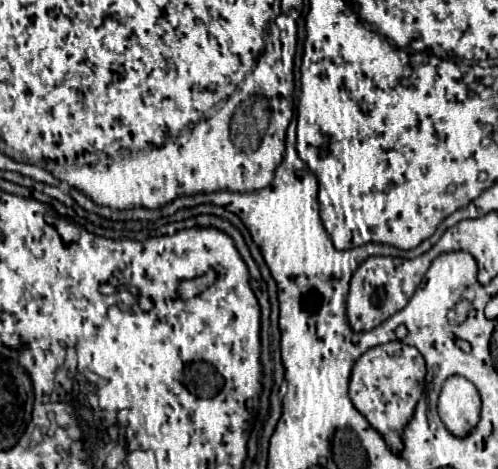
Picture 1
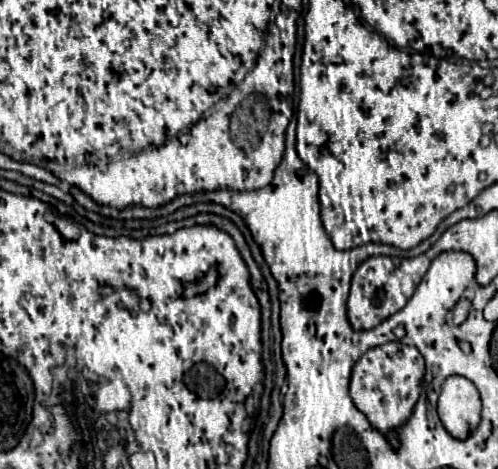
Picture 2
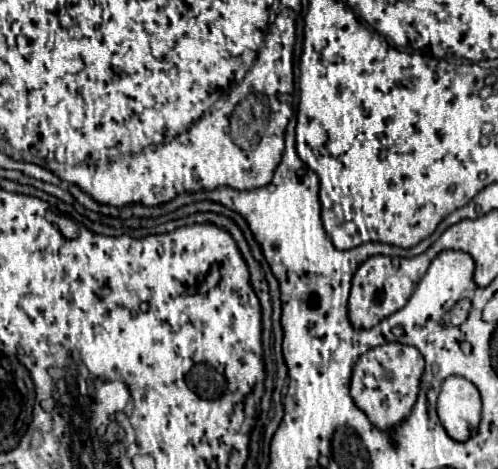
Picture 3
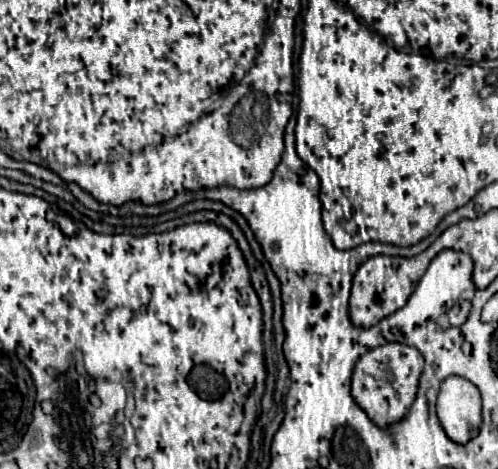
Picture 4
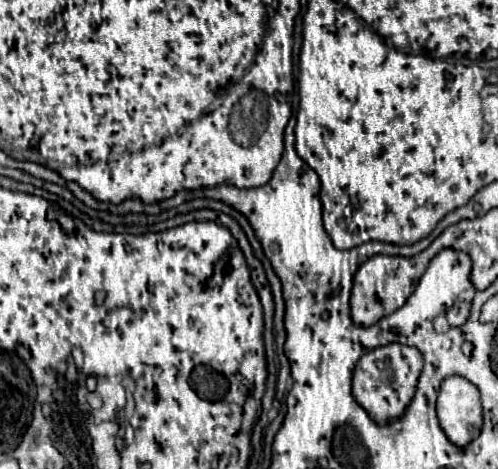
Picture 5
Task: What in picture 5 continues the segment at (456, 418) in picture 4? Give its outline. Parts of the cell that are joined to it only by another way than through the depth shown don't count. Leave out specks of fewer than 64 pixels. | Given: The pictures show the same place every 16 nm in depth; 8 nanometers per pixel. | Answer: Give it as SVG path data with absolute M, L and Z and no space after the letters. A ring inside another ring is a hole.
M448 376L442 382L436 410L446 438L460 448L472 442L482 428L480 392L462 376Z

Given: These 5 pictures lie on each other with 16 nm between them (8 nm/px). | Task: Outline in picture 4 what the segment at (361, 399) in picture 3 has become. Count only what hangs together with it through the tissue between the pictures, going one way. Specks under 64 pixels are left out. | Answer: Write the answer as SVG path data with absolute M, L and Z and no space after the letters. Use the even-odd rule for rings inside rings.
M386 344L368 350L356 364L352 376L352 396L358 406L376 422L378 426L388 426L406 416L412 400L416 398L418 380L424 368L424 358L414 346L406 344Z

